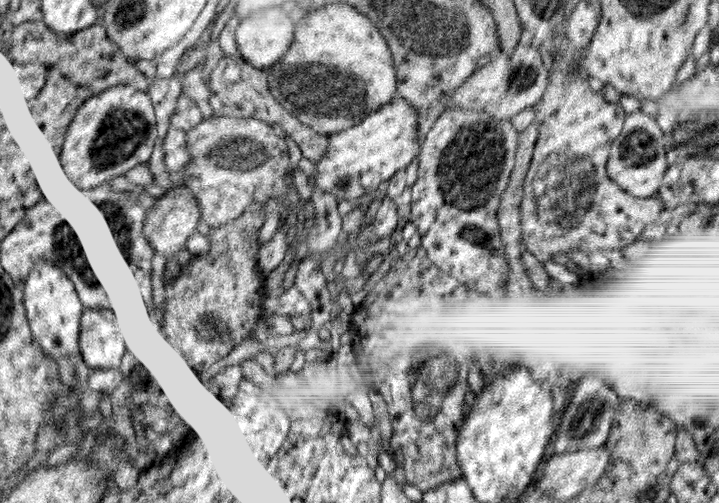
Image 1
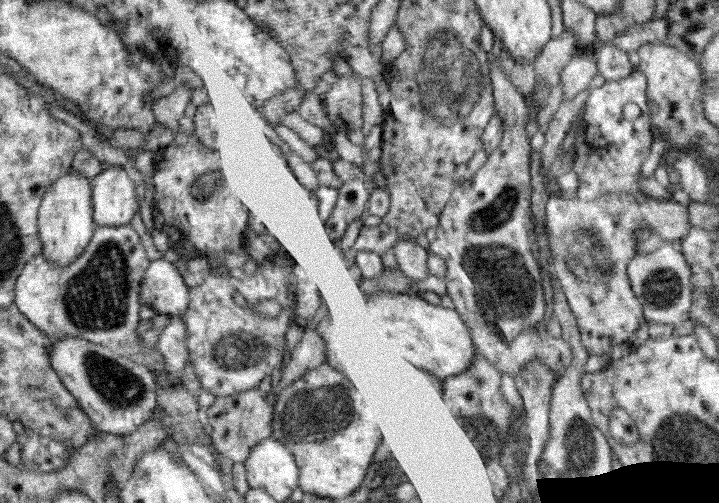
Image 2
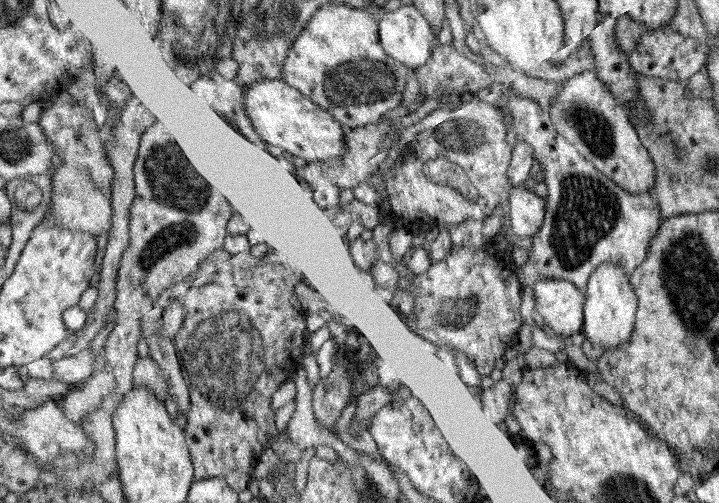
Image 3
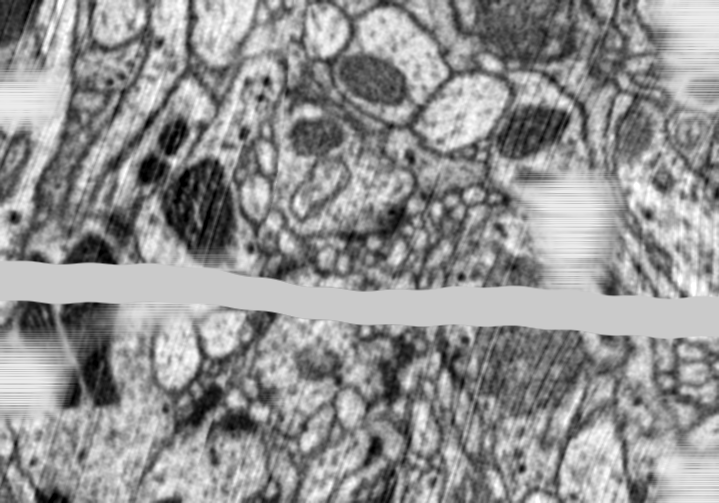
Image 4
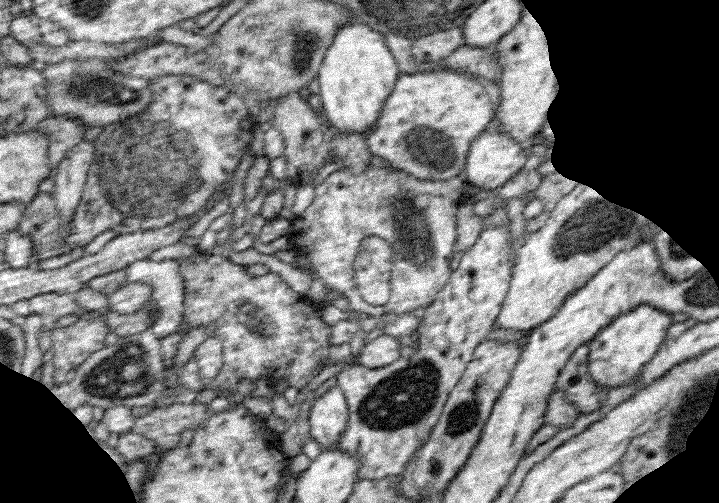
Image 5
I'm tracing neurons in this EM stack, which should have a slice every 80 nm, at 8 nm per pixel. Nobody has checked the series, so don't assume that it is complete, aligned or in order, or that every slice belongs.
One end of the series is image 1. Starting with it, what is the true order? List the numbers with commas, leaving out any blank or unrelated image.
1, 2, 3, 4, 5

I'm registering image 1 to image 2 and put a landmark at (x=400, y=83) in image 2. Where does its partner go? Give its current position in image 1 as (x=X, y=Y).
(x=384, y=372)

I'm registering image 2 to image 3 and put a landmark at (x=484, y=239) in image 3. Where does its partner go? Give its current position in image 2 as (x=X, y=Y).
(x=205, y=252)

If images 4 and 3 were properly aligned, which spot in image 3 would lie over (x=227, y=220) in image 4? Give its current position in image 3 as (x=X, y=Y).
(x=551, y=234)

